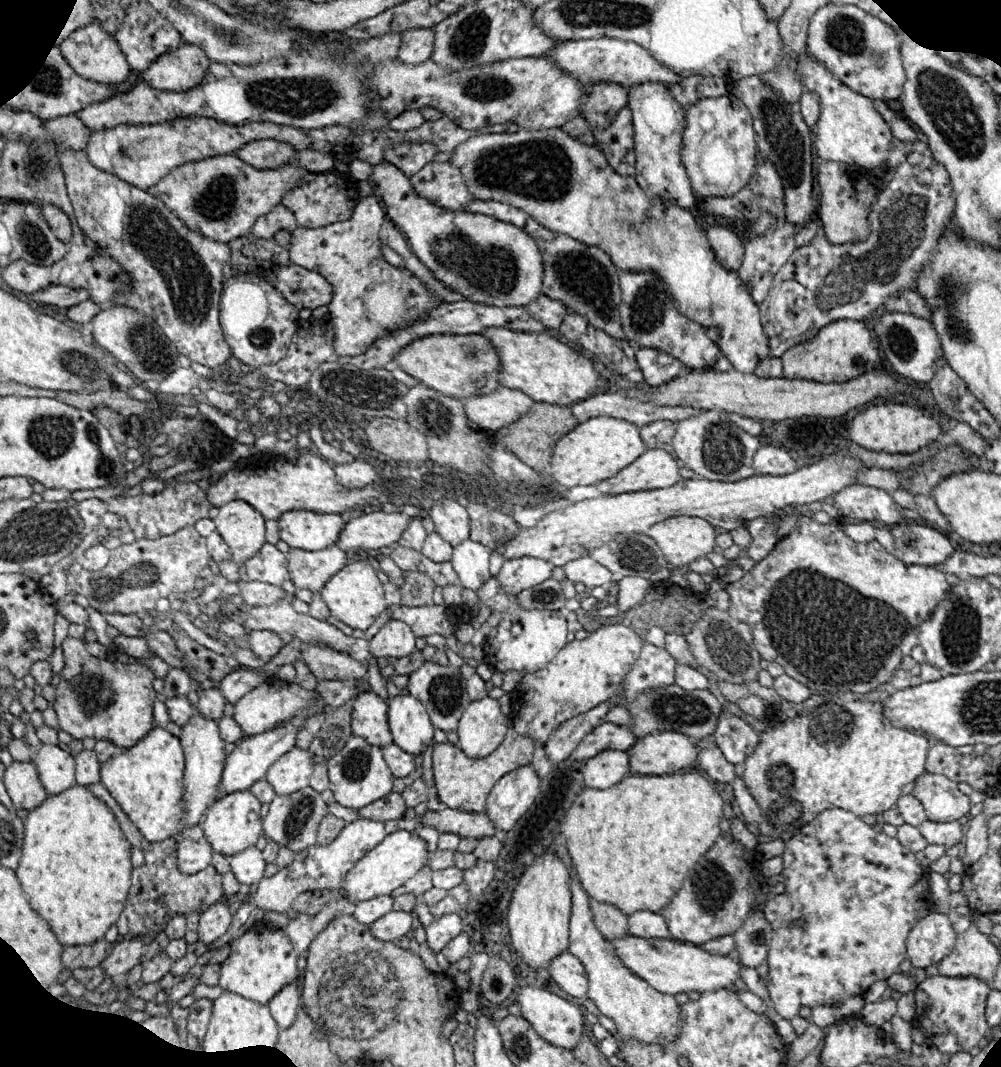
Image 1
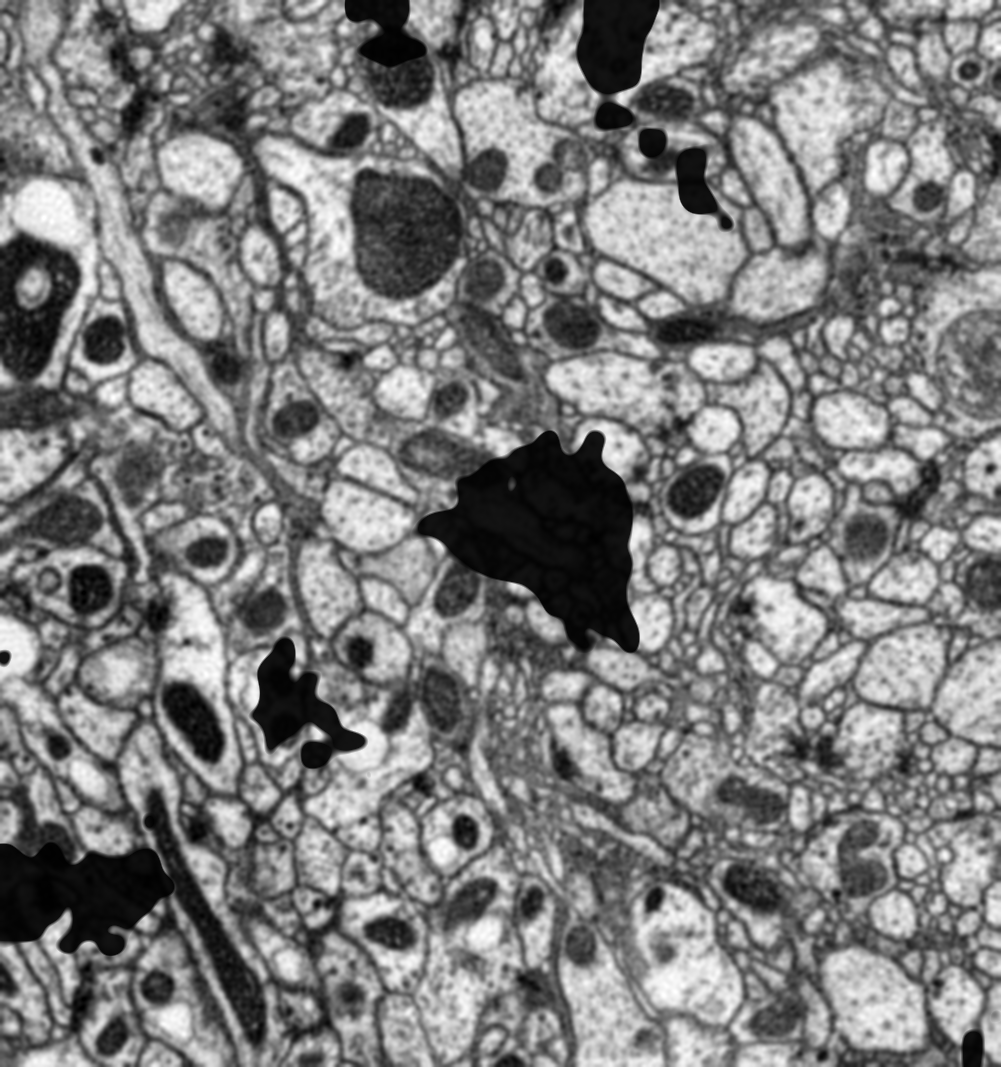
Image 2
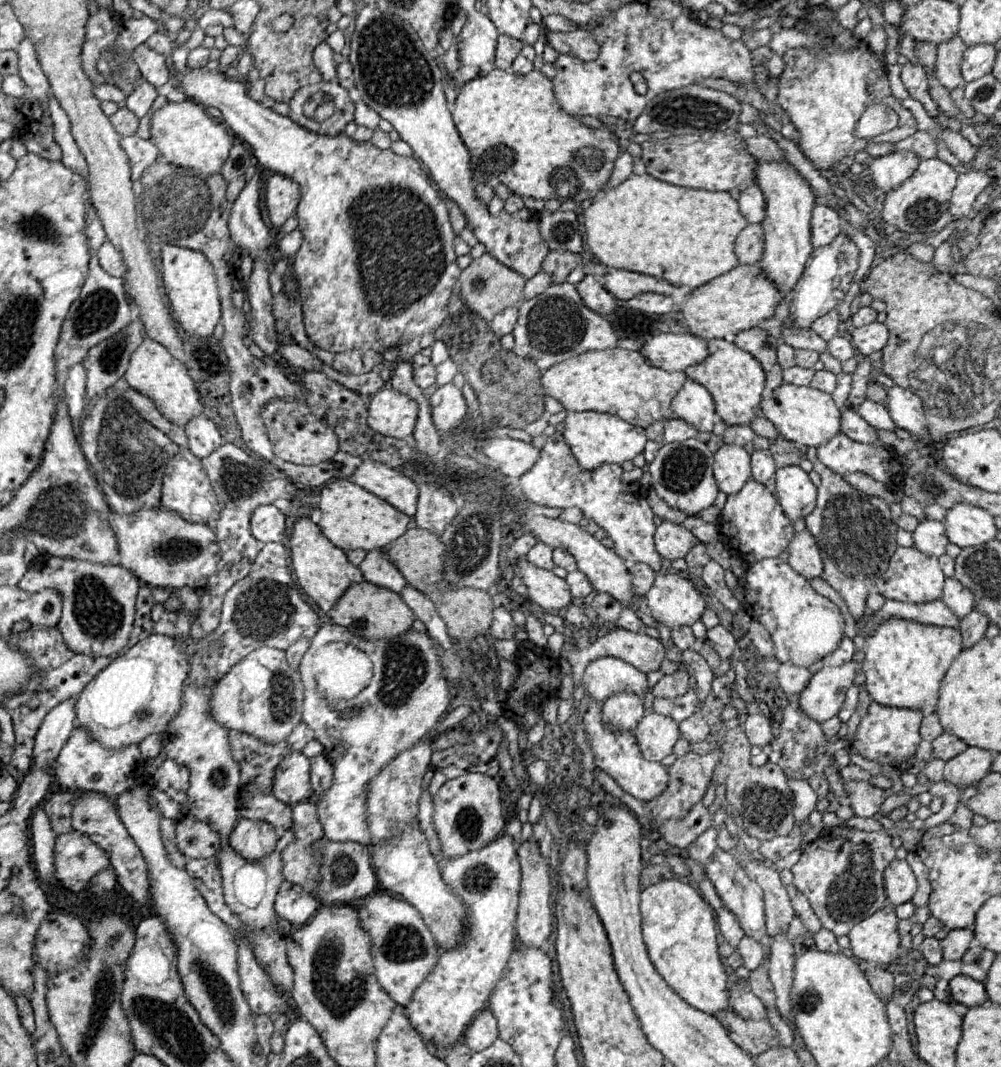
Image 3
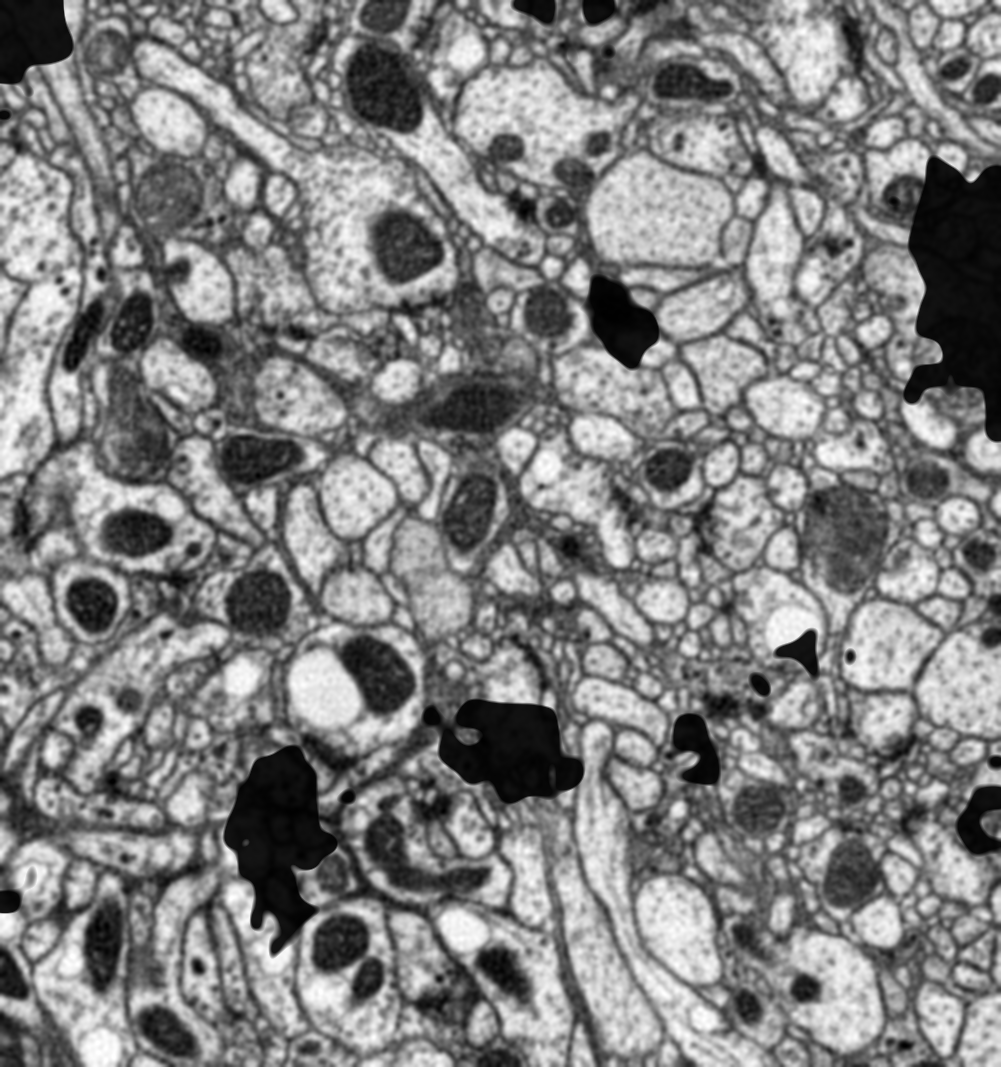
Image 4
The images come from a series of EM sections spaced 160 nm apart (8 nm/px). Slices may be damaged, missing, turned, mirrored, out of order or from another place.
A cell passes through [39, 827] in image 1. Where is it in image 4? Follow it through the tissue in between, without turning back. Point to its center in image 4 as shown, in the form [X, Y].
[992, 681]

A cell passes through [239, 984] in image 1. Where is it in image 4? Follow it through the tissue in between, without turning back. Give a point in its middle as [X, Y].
[991, 449]

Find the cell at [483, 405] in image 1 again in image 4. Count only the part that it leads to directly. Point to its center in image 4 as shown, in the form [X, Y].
[378, 547]

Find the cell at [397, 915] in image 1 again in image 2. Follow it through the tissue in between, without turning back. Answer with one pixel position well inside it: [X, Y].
[921, 386]

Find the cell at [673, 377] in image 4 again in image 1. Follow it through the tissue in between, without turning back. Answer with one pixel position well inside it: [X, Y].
[482, 729]

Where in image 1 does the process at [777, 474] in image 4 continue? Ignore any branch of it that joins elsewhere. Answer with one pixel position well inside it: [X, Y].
[358, 779]

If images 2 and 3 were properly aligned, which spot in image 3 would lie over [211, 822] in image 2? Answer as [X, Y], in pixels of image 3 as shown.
[203, 831]

